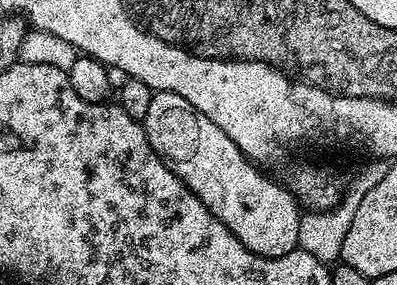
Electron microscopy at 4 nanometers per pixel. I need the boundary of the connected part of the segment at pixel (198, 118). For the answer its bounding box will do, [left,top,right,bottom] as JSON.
[142,92,302,256]

